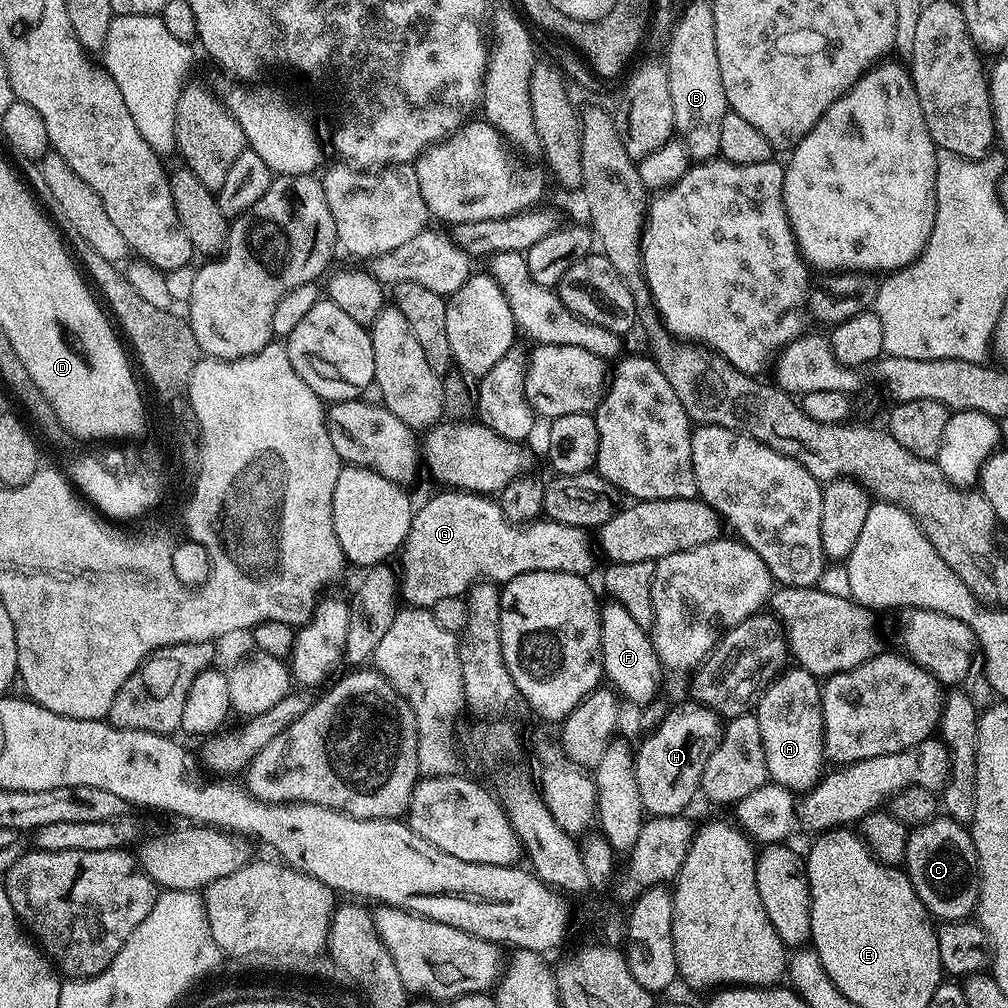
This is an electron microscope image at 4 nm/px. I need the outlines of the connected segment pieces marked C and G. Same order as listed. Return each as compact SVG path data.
M937 814L924 824L915 825L908 834L903 867L918 898L922 898L922 902L937 921L966 920L975 913L980 893L980 859L974 850L972 833L965 825L951 820L946 814Z
M440 490L437 496L432 496L424 505L417 507L412 513L412 525L408 531L408 536L404 540L404 547L402 549L402 557L404 556L400 566L400 580L398 579L398 592L401 597L404 596L409 605L413 608L426 608L431 610L435 604L440 602L442 598L454 598L455 596L463 597L468 589L475 582L485 580L497 586L503 586L507 580L512 576L518 574L526 574L527 572L565 572L566 574L574 574L575 576L584 576L592 568L592 548L594 552L594 540L592 540L585 529L578 526L566 526L559 524L547 518L537 519L535 522L521 527L518 524L512 524L505 518L503 510L500 508L499 503L495 499L489 498L487 495L478 492L461 492L459 490Z

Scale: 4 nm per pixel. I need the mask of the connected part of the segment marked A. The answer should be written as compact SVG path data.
M792 666L773 680L754 705L769 781L789 788L794 794L812 791L826 772L821 691L822 684L817 677L805 668Z

